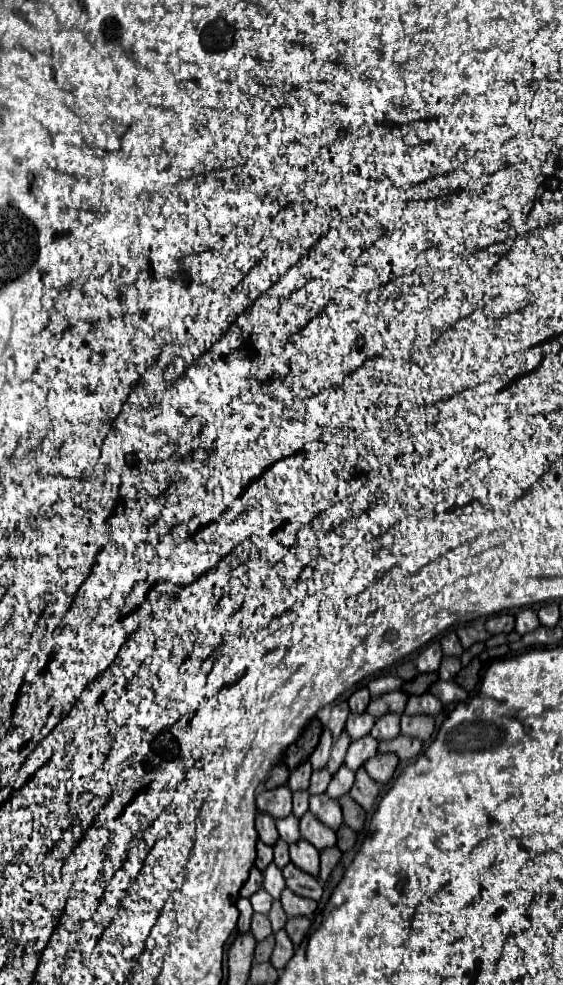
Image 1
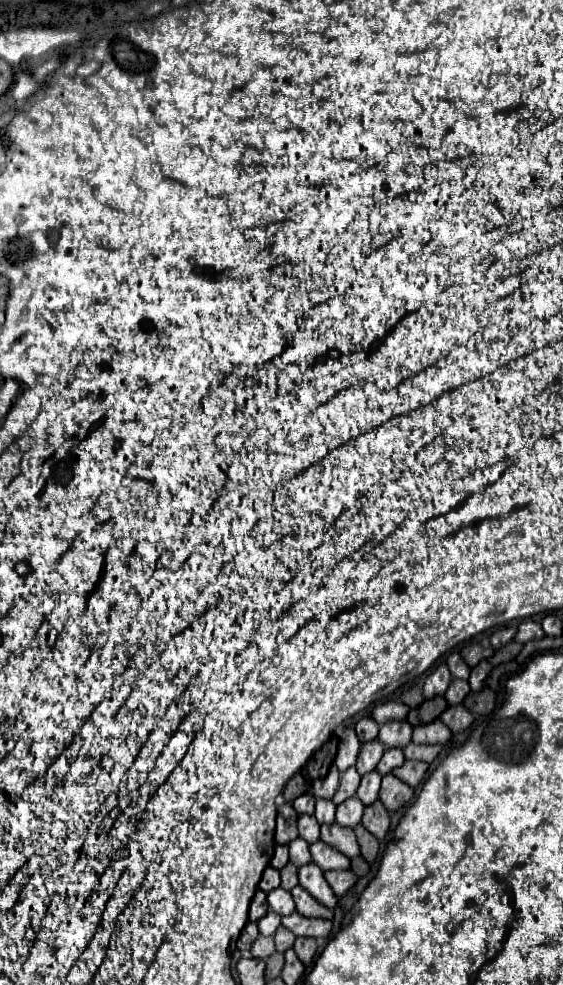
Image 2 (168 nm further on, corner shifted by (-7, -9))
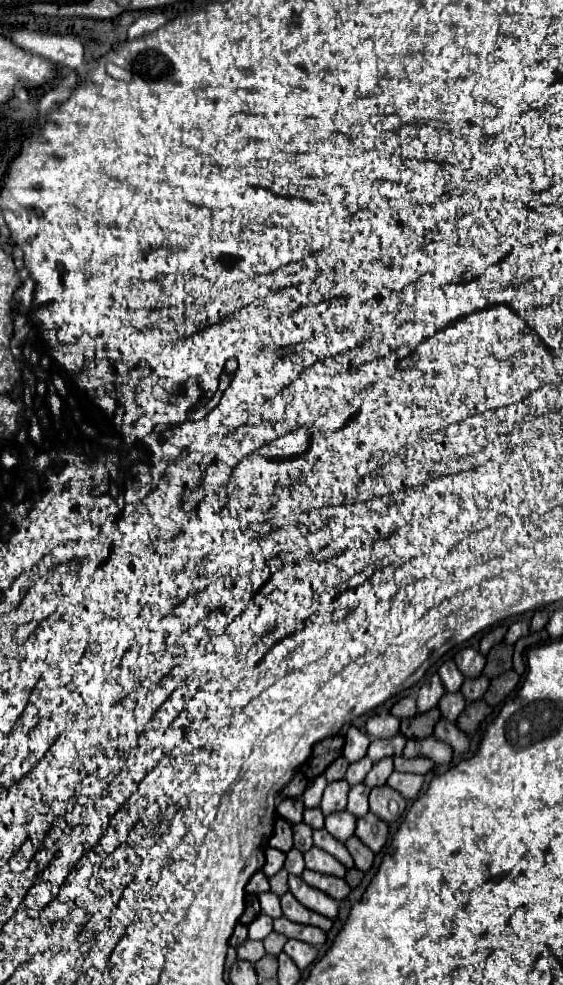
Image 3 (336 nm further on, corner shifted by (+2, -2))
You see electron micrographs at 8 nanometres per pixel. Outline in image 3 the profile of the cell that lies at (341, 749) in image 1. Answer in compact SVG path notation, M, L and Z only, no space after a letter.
M344 779L340 783L330 783L322 795L322 803L320 803L322 813L330 815L330 813L344 811L346 809L346 795L348 795L348 783Z

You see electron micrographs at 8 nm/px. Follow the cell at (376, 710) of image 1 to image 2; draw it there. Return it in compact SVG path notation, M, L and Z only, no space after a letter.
M393 720L393 722L385 722L379 730L377 736L385 748L393 748L393 746L405 746L411 740L411 724L407 720Z

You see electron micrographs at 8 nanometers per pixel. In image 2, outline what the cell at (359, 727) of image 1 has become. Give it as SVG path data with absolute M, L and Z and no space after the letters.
M369 740L361 744L361 752L357 756L357 772L359 774L367 774L369 770L373 770L381 758L381 754L385 752L385 746L381 746L379 740Z

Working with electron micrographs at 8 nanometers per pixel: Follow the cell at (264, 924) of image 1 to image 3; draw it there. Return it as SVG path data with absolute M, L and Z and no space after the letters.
M250 939L244 941L236 951L238 951L238 959L250 961L250 963L254 963L266 955L262 941L250 941Z

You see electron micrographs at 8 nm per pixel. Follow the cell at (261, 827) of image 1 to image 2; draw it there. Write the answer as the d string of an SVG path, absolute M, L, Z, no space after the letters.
M275 844L275 852L273 852L273 858L271 858L273 868L281 870L287 862L289 862L289 850L287 850L287 846L283 846L283 844Z

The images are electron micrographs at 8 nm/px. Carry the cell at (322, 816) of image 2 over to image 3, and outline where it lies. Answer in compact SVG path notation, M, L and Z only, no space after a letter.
M306 809L304 811L304 823L308 823L312 829L324 829L324 815L320 809Z

